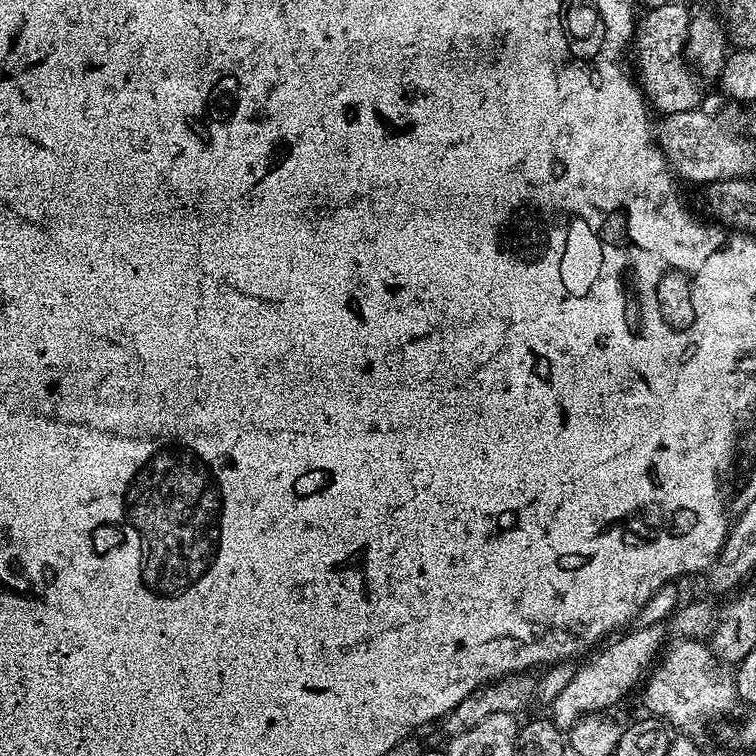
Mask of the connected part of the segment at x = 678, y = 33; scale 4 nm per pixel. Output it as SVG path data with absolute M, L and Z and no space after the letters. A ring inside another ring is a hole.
M676 2L649 8L643 13L634 37L634 56L636 52L637 68L635 71L638 73L638 83L645 100L657 113L660 111L660 114L664 116L700 108L702 104L700 99L704 96L703 90L700 89L701 81L690 67L684 54L689 15L689 9L687 7L684 9ZM638 71L640 71L640 76Z

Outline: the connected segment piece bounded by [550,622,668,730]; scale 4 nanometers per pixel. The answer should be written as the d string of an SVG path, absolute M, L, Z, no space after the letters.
M664 622L654 623L652 625L641 625L637 627L637 632L633 630L623 633L622 638L613 639L600 654L596 655L592 660L588 661L582 668L577 667L573 678L571 678L566 688L556 696L550 705L550 718L561 730L569 730L579 719L587 714L599 713L601 710L616 704L622 699L632 688L632 686L645 675L649 666L655 661L657 654L661 651L661 644L668 635L668 628Z

